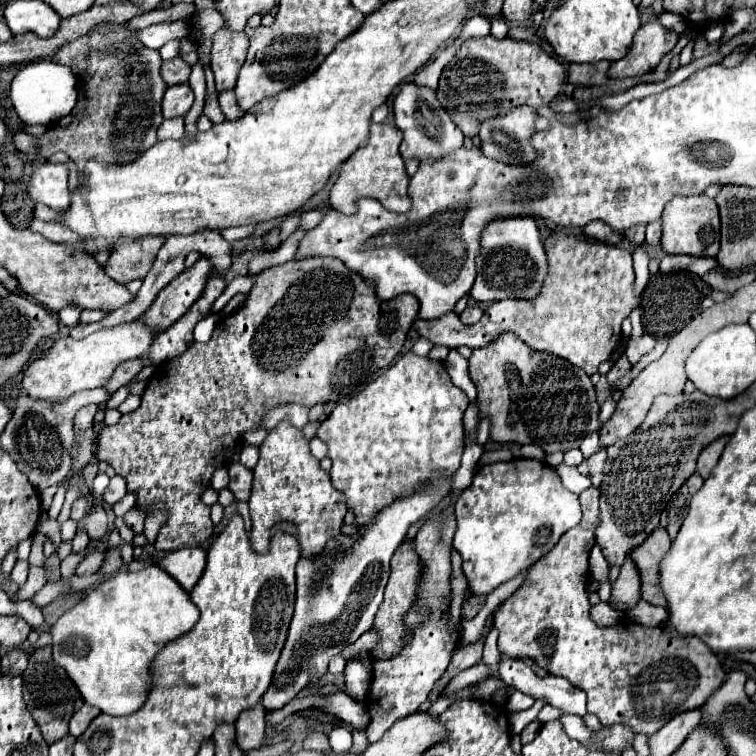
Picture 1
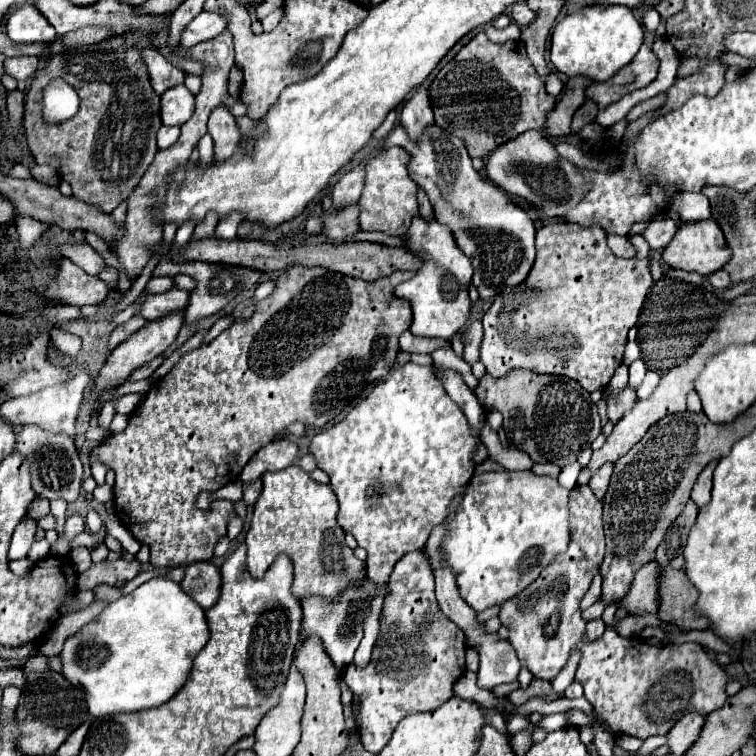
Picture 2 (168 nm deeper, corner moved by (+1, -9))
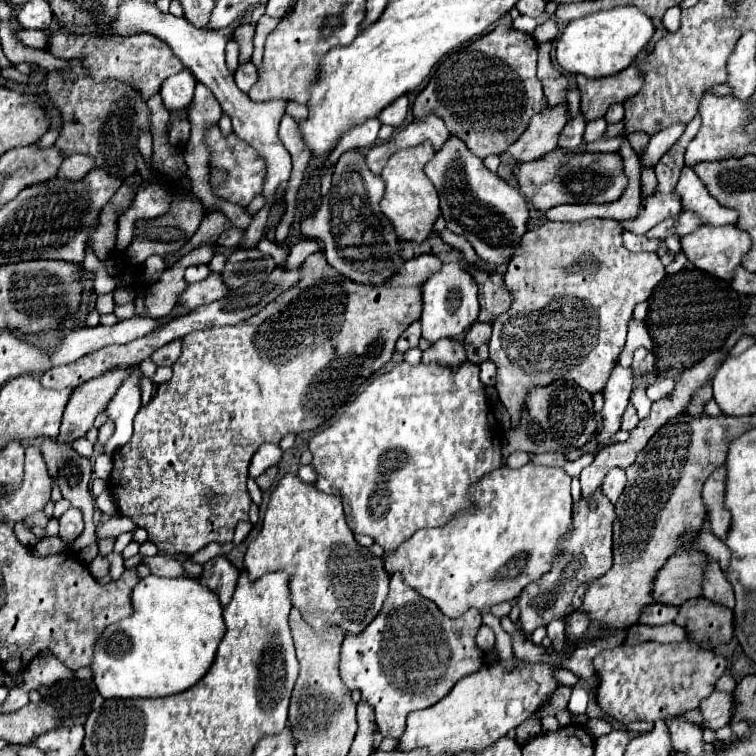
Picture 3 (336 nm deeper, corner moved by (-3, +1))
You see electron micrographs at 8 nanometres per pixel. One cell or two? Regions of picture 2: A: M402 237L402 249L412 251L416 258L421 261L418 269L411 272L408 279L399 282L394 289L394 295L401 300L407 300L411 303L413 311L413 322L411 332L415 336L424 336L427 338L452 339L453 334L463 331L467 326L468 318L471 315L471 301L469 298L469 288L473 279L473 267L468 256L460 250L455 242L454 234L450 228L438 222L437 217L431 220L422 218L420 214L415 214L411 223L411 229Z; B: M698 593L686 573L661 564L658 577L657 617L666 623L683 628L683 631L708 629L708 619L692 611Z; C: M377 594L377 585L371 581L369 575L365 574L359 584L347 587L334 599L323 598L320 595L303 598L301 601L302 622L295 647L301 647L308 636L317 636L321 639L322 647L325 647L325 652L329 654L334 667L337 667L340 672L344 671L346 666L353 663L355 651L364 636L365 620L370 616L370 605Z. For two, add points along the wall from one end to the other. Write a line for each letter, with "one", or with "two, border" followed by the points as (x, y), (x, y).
A: one
B: one
C: one

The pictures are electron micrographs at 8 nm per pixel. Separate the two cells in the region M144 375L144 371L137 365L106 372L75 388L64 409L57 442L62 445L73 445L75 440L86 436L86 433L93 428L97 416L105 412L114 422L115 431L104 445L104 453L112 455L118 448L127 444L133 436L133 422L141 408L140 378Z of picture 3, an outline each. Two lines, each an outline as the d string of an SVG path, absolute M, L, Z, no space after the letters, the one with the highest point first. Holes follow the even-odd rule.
M139 365L129 367L129 377L120 383L116 394L103 410L115 426L113 436L104 445L105 454L112 455L133 436L133 422L141 408L140 378L144 375Z
M129 368L112 370L75 388L64 409L57 442L73 445L75 440L85 437L126 377Z

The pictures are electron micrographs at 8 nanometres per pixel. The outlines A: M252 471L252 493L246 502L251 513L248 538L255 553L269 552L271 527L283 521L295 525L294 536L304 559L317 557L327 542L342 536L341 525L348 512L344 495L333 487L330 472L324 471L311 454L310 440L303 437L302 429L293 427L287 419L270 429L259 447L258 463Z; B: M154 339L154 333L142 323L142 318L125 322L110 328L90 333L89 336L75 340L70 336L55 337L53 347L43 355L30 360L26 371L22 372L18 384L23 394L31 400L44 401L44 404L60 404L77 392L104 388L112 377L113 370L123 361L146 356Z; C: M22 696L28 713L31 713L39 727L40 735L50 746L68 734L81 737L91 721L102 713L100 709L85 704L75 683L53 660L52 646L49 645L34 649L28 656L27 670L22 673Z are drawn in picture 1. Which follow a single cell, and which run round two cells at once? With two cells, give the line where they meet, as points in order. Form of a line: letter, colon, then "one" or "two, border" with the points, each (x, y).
A: one
B: one
C: two, border (84, 704), (70, 717), (68, 733)

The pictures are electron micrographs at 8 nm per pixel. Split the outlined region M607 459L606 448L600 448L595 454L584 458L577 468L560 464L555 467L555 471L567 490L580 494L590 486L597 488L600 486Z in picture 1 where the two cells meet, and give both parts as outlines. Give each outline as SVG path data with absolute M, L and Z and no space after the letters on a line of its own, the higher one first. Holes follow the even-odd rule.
M600 448L595 454L590 455L588 458L584 458L582 463L576 468L579 473L586 475L593 487L599 487L601 484L604 465L608 459L608 453L606 448Z
M560 464L555 467L555 471L557 471L559 477L561 478L564 487L575 494L580 494L582 491L585 491L585 489L592 486L591 480L589 480L586 475L579 473L579 470L575 467Z

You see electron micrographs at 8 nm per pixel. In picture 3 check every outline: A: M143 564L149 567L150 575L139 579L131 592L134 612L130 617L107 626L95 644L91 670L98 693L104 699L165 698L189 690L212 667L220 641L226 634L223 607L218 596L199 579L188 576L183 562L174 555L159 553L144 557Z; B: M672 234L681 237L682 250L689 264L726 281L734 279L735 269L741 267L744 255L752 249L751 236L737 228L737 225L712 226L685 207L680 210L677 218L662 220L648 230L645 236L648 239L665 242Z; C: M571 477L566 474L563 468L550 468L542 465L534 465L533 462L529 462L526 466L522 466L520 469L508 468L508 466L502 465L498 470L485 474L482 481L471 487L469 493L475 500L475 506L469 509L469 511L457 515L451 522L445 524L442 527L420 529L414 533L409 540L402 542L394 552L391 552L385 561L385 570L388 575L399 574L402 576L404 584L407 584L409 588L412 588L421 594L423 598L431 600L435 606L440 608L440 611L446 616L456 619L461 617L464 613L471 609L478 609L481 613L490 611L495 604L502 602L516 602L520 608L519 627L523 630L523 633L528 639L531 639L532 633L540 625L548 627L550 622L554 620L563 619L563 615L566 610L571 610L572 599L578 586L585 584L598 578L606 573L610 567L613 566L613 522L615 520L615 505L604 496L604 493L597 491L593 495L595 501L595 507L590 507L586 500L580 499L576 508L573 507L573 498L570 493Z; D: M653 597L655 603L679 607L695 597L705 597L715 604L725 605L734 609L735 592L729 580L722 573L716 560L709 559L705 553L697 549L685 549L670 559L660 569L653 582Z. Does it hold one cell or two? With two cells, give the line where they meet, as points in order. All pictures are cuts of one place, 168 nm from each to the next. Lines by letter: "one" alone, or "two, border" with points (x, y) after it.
A: two, border (150, 573), (165, 577), (187, 576)
B: two, border (707, 223), (700, 225), (694, 231), (681, 237)
C: two, border (574, 508), (572, 528), (561, 541), (561, 552), (545, 573), (520, 592), (516, 601)
D: two, border (709, 559), (702, 577), (703, 596)

